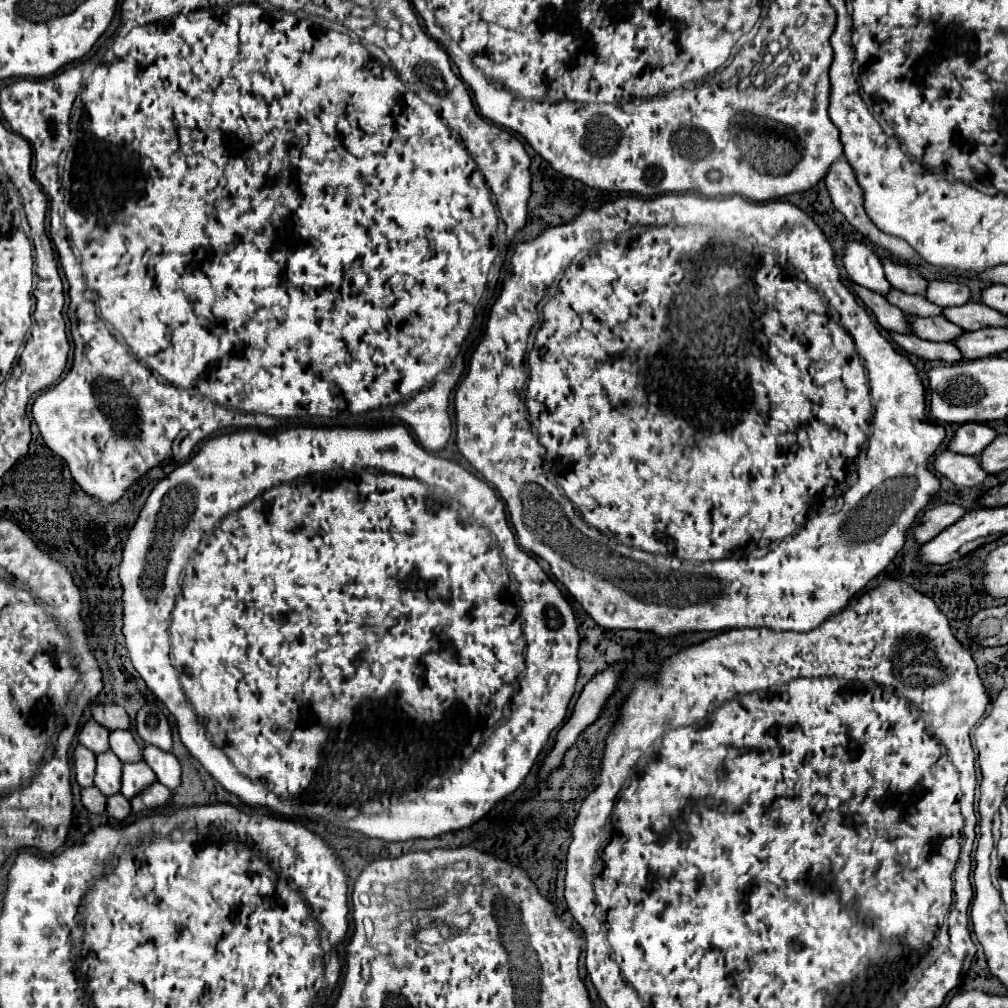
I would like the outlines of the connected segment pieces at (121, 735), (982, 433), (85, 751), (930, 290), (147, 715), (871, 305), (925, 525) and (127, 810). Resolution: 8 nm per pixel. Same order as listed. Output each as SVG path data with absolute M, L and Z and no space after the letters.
M111 732L111 750L123 764L143 760L143 748L135 742L131 732Z
M967 422L959 426L957 434L949 442L949 450L975 456L975 454L981 454L995 438L997 438L997 432L991 426L981 422Z
M79 744L75 748L75 772L77 772L77 782L79 782L81 788L95 786L95 782L93 782L93 778L95 778L95 764L97 764L95 754L89 748Z
M933 280L927 286L925 292L927 300L931 300L937 306L963 306L971 300L971 290L965 284L949 282L949 280Z
M145 704L137 712L135 728L145 744L153 744L153 746L161 748L163 752L173 750L171 726L167 722L167 716L163 714L163 710L157 704Z
M853 286L853 288L855 288L855 292L857 292L857 296L863 300L863 304L875 314L877 322L879 322L885 330L889 330L889 332L899 332L899 334L913 334L913 328L911 328L911 324L907 322L907 316L905 316L899 308L895 308L893 304L889 304L889 302L885 300L885 296L875 294L875 292L871 292L871 290L867 290L867 288L861 288L861 286Z
M939 504L931 510L927 510L919 524L915 526L915 540L919 544L925 544L929 540L933 540L935 536L939 536L945 528L949 528L951 524L955 524L959 518L963 518L969 510L965 506L959 504Z
M121 794L121 796L111 796L107 798L107 814L113 816L115 820L123 822L129 814L131 814L131 804L129 800Z

